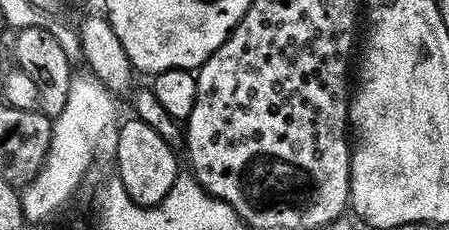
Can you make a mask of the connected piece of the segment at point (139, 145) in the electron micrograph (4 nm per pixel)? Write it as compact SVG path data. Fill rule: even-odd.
M129 118L119 128L114 144L116 151L116 167L118 178L130 196L139 207L157 207L174 189L174 185L182 174L177 148L172 147L150 125L141 119Z

